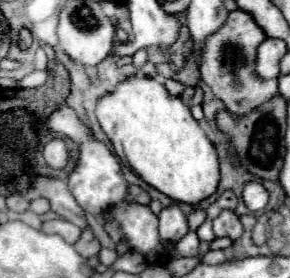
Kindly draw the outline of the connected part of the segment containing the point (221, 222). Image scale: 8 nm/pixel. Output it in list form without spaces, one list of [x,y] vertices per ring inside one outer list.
[[[222,211],[216,219],[214,219],[214,233],[216,237],[230,237],[230,239],[238,239],[242,233],[242,225],[238,221],[238,217],[232,211]]]

